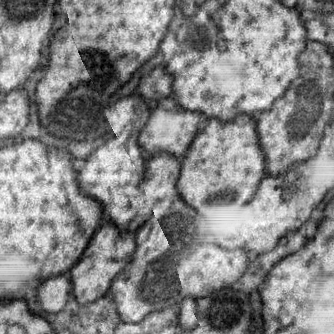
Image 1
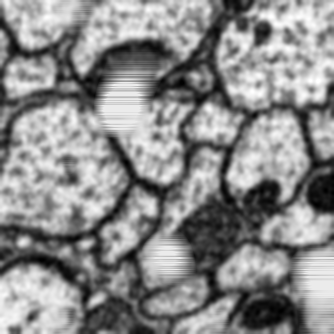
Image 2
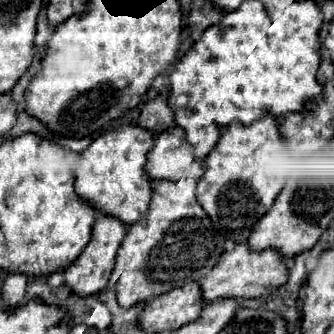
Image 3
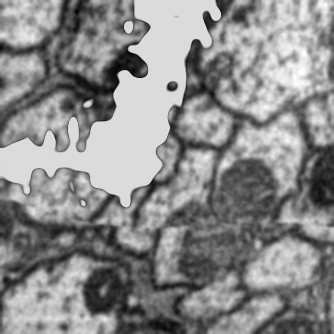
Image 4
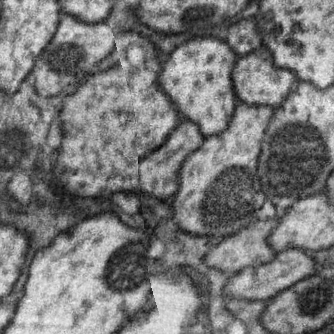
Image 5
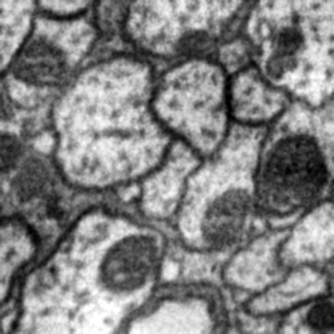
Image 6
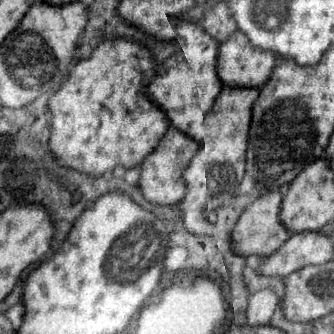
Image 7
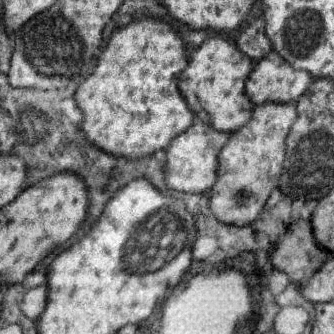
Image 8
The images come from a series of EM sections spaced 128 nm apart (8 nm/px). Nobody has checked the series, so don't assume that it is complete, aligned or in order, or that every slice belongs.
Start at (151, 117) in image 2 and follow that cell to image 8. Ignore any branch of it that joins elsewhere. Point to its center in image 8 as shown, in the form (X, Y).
(215, 81)

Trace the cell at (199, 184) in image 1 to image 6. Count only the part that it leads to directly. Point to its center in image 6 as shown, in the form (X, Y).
(308, 147)

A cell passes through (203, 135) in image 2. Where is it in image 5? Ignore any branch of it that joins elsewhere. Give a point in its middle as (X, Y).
(258, 83)

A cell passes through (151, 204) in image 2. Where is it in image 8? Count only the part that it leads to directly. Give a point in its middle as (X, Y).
(192, 163)

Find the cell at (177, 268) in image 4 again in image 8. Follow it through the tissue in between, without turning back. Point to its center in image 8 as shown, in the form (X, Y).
(250, 166)

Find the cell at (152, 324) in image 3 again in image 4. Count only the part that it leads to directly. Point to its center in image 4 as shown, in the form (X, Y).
(205, 302)

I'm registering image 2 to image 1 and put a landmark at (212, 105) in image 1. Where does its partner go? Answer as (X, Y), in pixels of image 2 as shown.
(243, 109)

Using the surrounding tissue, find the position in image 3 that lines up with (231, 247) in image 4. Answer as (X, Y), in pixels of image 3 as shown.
(208, 247)

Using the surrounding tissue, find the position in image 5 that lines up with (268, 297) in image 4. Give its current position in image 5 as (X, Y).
(273, 264)

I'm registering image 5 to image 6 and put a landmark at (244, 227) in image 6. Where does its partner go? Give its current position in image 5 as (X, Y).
(256, 200)

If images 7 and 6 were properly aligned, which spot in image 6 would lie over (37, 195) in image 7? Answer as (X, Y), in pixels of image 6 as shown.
(50, 190)

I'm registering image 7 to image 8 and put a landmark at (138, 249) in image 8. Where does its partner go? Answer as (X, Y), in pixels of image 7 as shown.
(128, 250)

